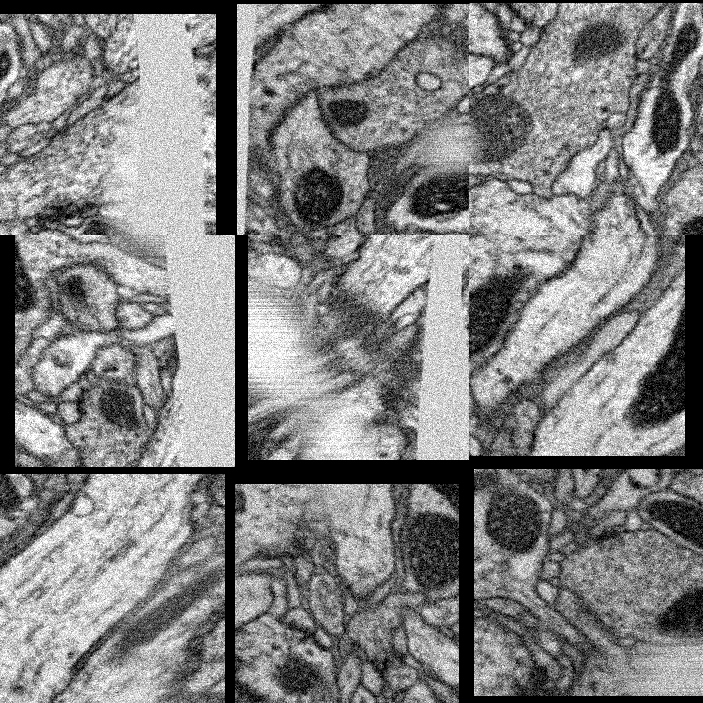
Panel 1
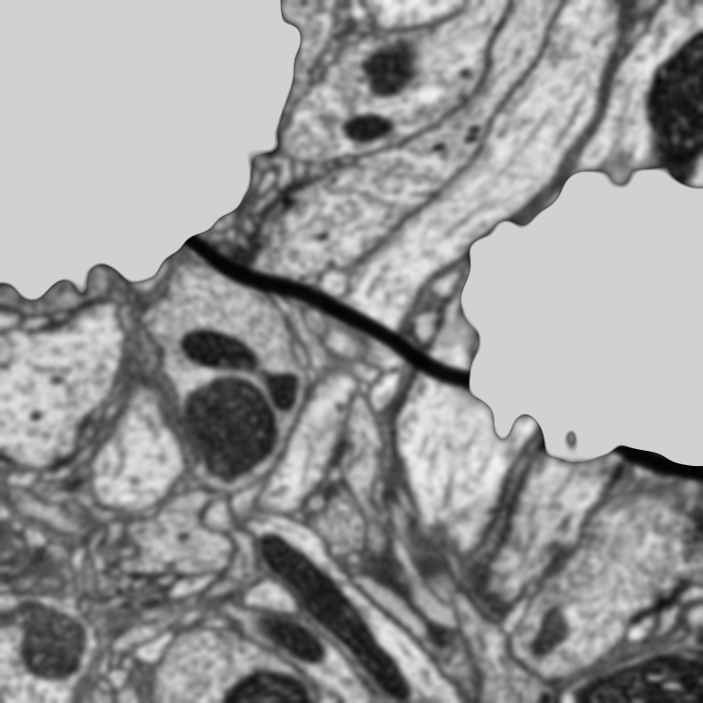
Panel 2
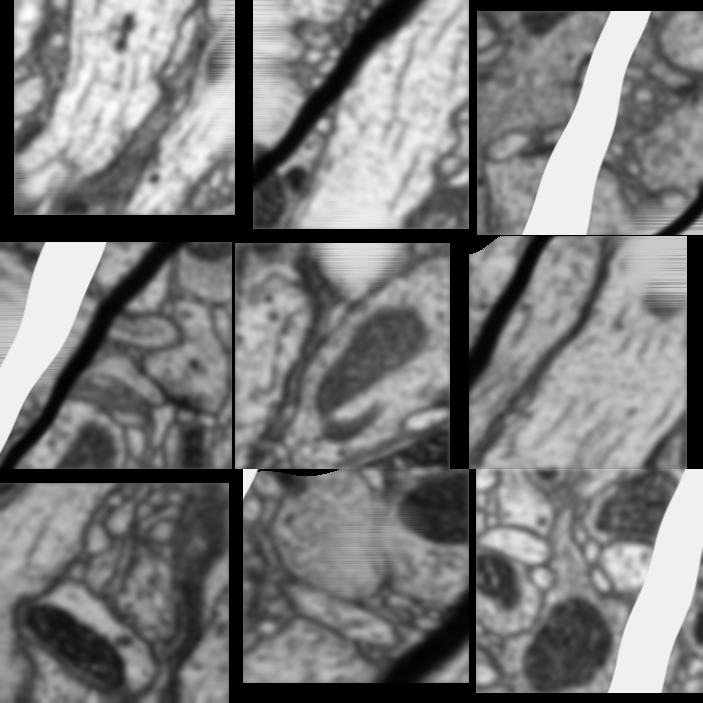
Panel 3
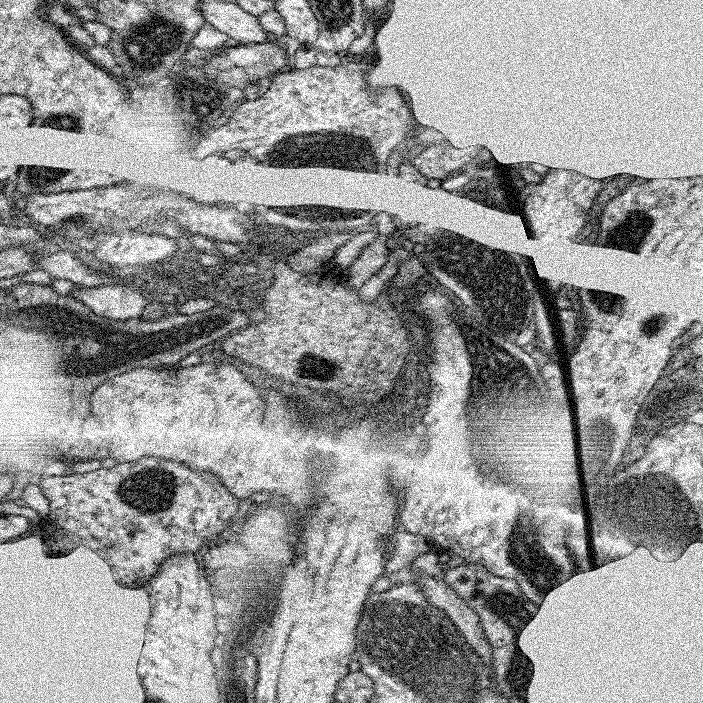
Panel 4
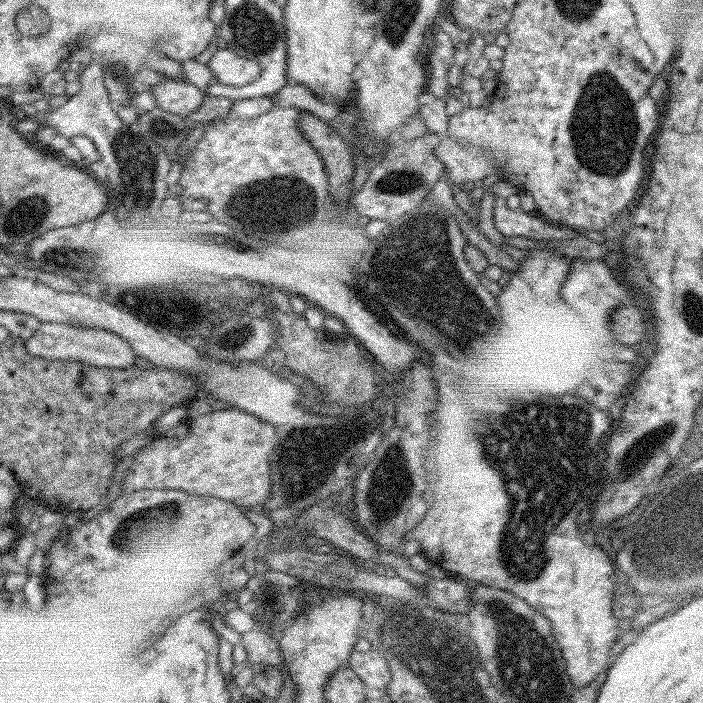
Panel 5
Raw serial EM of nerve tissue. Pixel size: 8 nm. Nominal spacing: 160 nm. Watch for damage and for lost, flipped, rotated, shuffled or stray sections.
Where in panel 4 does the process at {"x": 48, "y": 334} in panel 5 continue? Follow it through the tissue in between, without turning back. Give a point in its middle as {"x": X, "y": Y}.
{"x": 113, "y": 303}

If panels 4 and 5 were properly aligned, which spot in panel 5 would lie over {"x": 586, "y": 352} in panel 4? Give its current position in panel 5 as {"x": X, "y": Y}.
{"x": 638, "y": 348}

